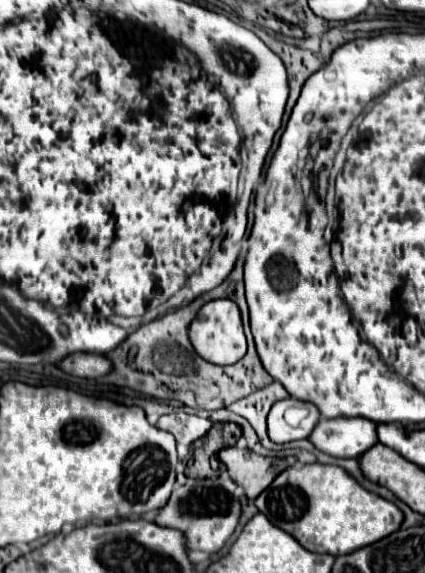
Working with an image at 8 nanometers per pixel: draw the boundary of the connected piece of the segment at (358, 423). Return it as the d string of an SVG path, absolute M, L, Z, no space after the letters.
M364 417L320 419L320 425L312 431L310 441L326 455L356 459L378 443L376 423Z

